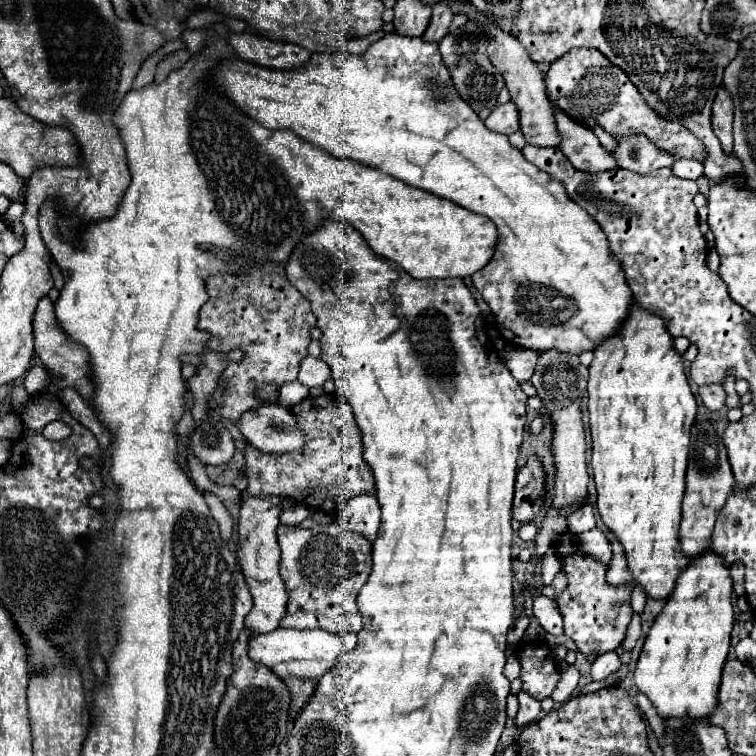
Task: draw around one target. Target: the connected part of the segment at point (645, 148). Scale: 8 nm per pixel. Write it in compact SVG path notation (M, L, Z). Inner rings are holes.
M642 135L620 137L616 151L612 151L612 157L618 167L640 175L652 173L660 167L672 167L676 161L674 155L658 149L656 145L650 145L650 141Z

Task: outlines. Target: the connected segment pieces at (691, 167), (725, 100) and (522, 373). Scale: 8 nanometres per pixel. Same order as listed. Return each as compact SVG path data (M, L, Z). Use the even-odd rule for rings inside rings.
M678 159L672 171L682 179L698 179L702 175L702 163L696 159Z
M722 85L712 105L712 129L720 139L724 153L732 153L732 117L734 117L734 101L732 95Z
M506 347L506 365L518 383L532 379L536 363L538 363L538 353L530 351L530 349Z

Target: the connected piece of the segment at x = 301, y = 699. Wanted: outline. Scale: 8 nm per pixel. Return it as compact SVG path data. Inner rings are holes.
M286 677L286 685L290 685L290 691L294 693L294 713L298 713L298 709L302 707L302 703L306 703L310 699L310 693L314 691L316 681L296 681L292 677Z

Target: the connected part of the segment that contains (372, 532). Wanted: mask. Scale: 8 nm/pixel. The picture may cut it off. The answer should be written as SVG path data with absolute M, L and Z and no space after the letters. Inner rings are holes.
M376 491L360 493L346 503L346 507L338 513L336 521L342 529L360 533L366 539L374 539L380 525L380 505L376 499Z

